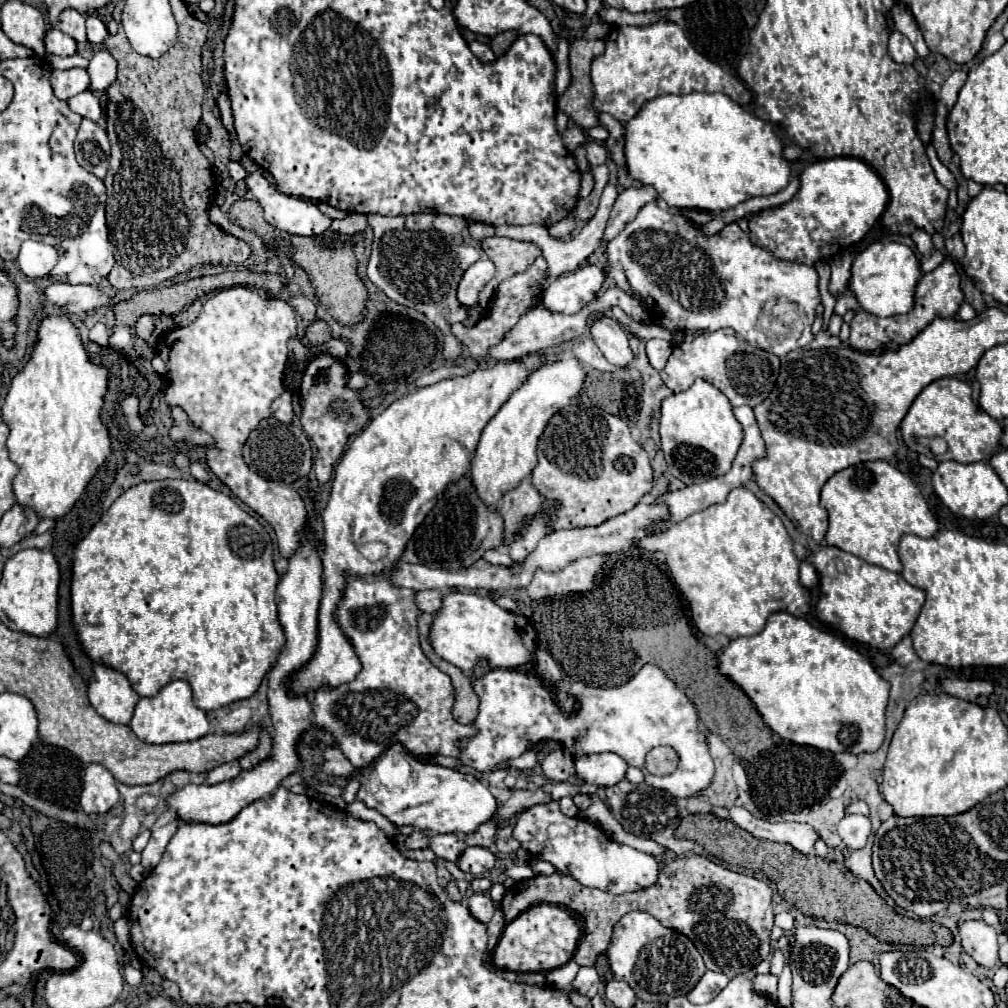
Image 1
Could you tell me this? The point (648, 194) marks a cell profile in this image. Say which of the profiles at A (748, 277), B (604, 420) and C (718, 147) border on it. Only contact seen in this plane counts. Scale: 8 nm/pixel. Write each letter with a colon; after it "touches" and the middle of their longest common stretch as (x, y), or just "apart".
A: touches (632, 219)
B: apart
C: touches (654, 189)

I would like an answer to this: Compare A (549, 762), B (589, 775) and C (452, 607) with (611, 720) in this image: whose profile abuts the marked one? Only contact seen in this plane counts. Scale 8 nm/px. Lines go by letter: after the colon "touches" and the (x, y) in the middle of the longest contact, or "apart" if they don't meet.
A: touches (568, 752)
B: touches (604, 752)
C: touches (506, 668)

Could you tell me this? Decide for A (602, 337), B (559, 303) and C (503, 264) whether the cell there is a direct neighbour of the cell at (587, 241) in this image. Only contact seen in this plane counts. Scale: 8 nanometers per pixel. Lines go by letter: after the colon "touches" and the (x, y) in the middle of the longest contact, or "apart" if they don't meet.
A: apart
B: touches (571, 270)
C: touches (522, 241)

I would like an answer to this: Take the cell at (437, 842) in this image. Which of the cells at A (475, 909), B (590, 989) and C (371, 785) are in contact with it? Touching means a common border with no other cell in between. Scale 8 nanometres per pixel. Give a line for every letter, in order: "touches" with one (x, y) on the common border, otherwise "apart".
A: apart
B: apart
C: touches (441, 833)

